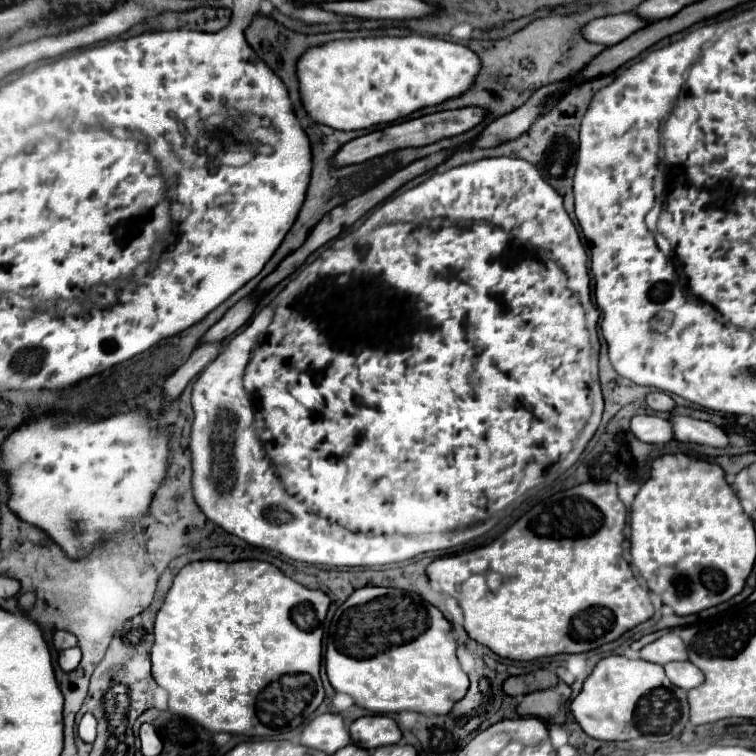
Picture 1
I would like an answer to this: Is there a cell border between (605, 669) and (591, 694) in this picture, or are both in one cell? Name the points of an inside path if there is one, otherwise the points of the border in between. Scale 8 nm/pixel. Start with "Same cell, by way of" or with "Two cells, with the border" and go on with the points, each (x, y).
Same cell, by way of (594, 681)

